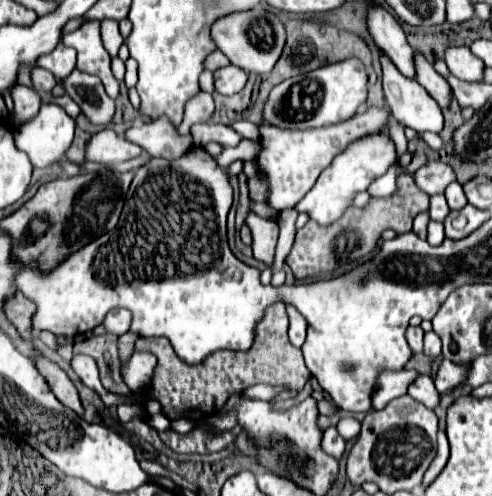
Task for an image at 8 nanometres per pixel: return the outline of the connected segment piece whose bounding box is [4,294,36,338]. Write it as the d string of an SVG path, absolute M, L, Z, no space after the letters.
M16 294L12 296L6 306L4 306L4 312L6 316L10 318L10 322L18 328L18 332L24 336L24 338L30 338L30 330L32 330L32 324L30 324L30 318L34 314L34 304L30 300L26 300L22 294Z

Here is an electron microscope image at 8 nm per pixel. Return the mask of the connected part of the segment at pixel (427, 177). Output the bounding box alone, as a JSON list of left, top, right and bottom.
[412,160,456,196]

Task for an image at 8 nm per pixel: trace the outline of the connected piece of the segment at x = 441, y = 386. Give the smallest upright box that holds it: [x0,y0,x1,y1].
[434,360,468,394]

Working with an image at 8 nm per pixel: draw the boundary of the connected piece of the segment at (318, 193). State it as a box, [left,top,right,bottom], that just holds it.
[296,132,398,226]

